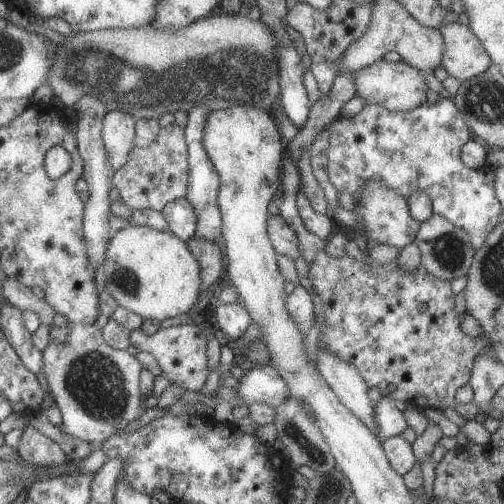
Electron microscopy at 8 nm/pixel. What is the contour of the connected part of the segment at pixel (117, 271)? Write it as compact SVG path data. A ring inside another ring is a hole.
M128 224L123 229L111 233L104 256L105 289L113 300L123 308L138 314L143 320L173 318L185 314L197 302L202 290L200 266L187 248L186 241L177 238L171 231L160 231L145 225Z

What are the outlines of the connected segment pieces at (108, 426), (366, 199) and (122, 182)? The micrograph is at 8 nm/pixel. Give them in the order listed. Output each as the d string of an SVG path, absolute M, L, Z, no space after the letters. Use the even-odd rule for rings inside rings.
M67 322L66 327L54 328L51 331L51 344L43 351L44 354L44 374L46 375L48 386L54 397L54 401L61 410L62 422L59 426L59 432L64 432L65 434L71 435L72 437L77 437L80 440L87 441L88 443L99 446L107 437L111 437L115 433L119 433L122 429L125 429L129 422L133 422L136 418L139 418L143 412L147 409L145 401L147 397L139 391L139 372L141 372L141 364L135 358L133 350L125 349L113 349L105 343L101 337L101 328L93 323L92 325L83 325L79 323Z
M365 181L360 188L358 197L355 198L353 212L356 212L359 220L350 227L336 226L335 233L339 228L347 237L353 237L353 241L369 246L375 243L402 249L406 244L414 242L414 236L418 231L418 223L410 214L407 201L396 190L388 189L377 181Z
M176 123L161 127L147 147L135 147L129 158L111 177L112 186L119 190L120 199L132 210L153 209L162 212L169 202L186 196L188 152L184 128Z

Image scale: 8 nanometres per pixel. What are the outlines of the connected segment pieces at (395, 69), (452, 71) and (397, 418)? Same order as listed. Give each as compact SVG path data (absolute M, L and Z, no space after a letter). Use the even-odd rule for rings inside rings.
M379 59L373 61L373 64L363 67L359 72L355 72L355 95L361 97L363 102L367 104L379 105L393 112L413 110L421 103L426 102L425 92L428 88L425 83L425 75L426 73L409 66L403 60L390 63Z
M446 22L437 28L442 38L440 66L449 76L464 81L481 74L490 64L490 58L467 25Z
M381 396L380 400L373 404L372 409L379 442L395 435L401 436L406 427L403 413L395 408L389 397Z

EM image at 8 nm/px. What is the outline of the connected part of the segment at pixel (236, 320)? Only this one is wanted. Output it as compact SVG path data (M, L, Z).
M215 303L215 328L219 328L227 334L231 342L246 334L246 328L250 325L250 318L243 305L239 303Z

